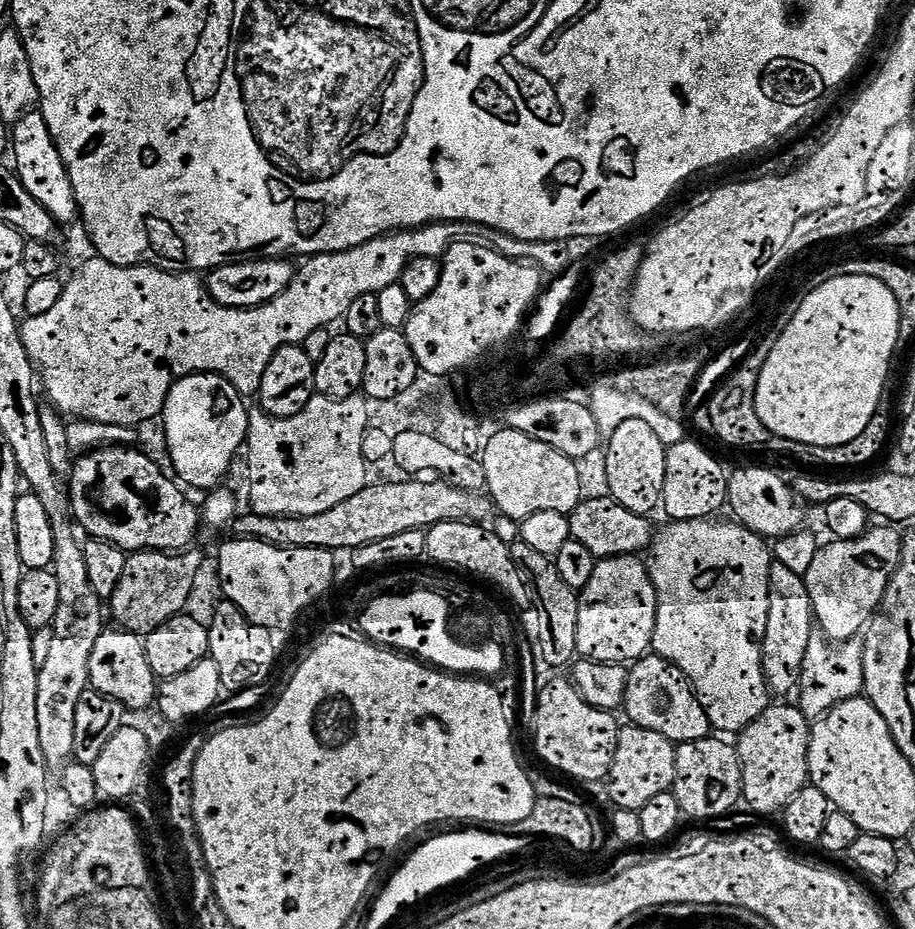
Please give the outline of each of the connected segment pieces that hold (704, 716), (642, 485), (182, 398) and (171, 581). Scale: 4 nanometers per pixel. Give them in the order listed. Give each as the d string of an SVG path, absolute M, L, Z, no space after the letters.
M655 654L645 656L642 666L633 667L629 671L624 708L631 723L639 728L654 730L677 746L709 739L714 732L712 723L708 720L708 711L700 705L700 697L686 678L684 669Z
M640 420L626 421L621 428L610 436L606 444L608 457L604 468L608 471L608 488L613 500L617 500L626 510L639 516L651 517L655 508L664 502L664 487L668 483L667 454L658 434L646 422Z
M217 372L183 376L170 390L162 413L164 440L172 459L171 471L189 489L215 490L221 487L223 480L220 479L231 470L236 455L239 452L241 455L248 439L250 409L244 404L247 404L245 397Z
M185 550L179 554L171 552L133 552L127 557L125 570L122 573L121 581L118 582L110 599L110 616L117 625L125 632L135 632L137 634L147 634L158 630L170 618L181 615L188 604L188 599L192 596L192 591L196 588L196 575L200 572L200 556L193 550Z

